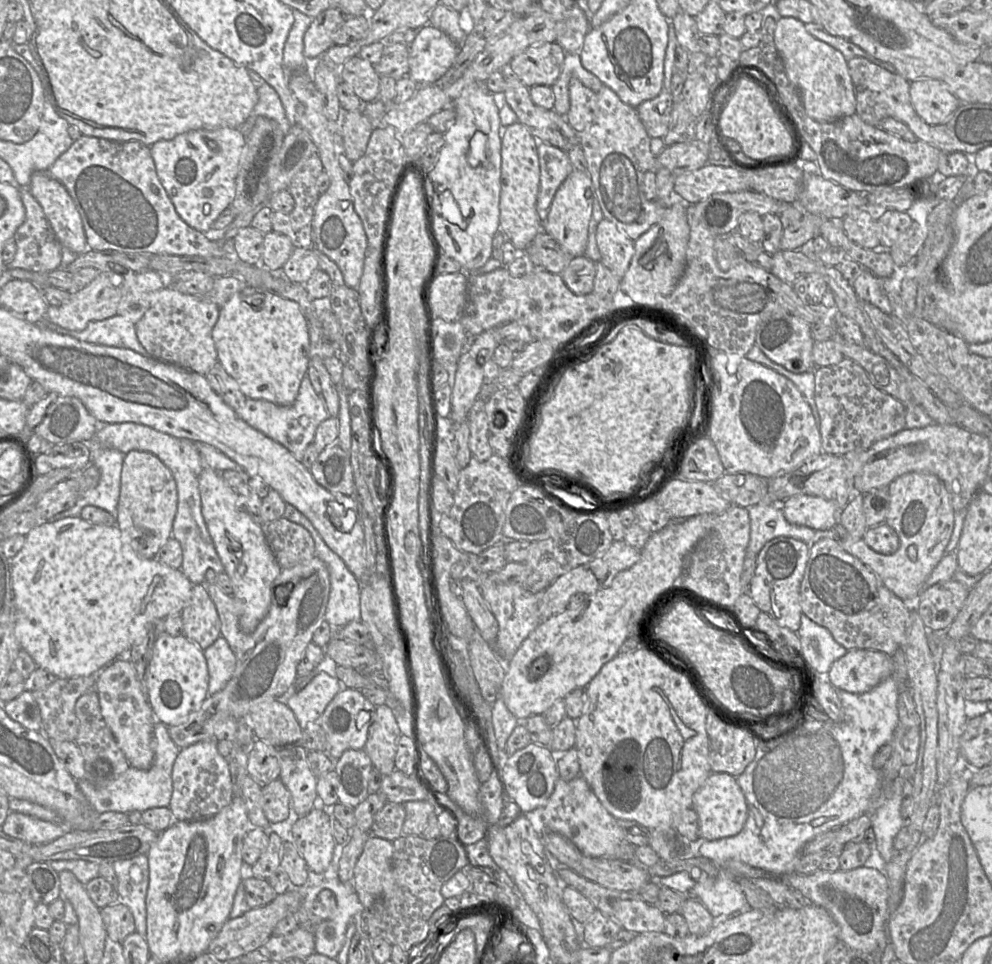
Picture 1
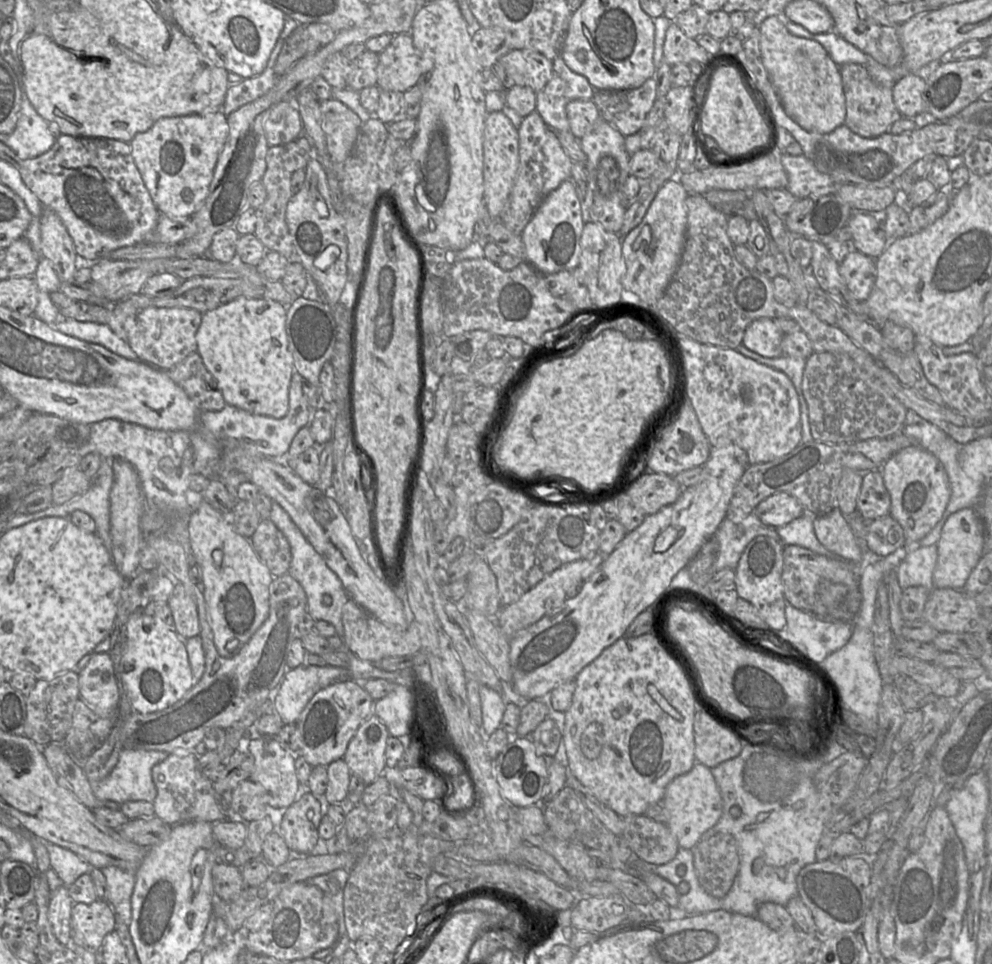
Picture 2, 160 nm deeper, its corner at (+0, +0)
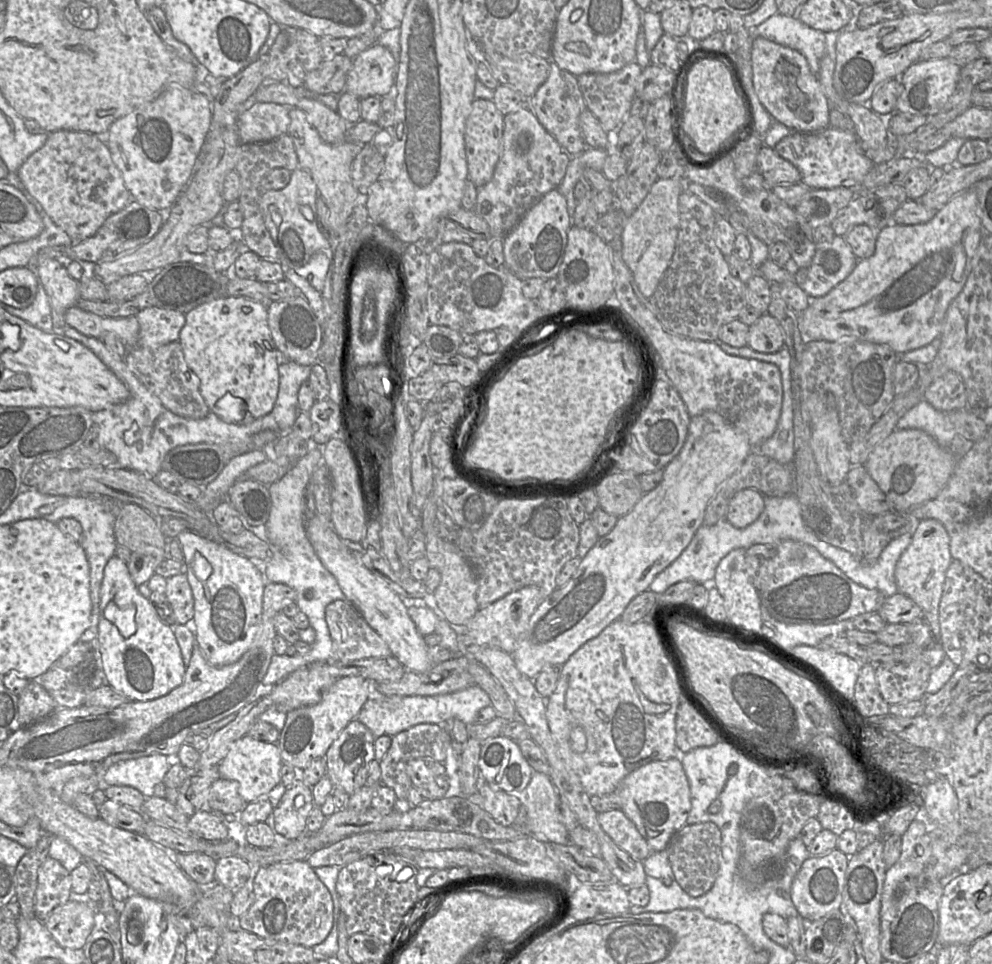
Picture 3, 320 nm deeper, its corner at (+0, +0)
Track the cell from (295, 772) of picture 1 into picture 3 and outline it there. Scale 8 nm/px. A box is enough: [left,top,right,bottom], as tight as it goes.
[217,735,283,803]

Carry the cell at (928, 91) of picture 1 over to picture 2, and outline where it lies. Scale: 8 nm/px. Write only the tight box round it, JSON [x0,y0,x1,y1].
[892,74,925,117]

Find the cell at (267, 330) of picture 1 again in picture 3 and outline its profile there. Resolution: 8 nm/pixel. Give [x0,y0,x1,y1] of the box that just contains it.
[179,296,289,423]

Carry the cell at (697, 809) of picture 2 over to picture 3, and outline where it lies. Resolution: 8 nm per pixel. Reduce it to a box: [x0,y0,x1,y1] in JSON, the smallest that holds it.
[614,756,691,853]

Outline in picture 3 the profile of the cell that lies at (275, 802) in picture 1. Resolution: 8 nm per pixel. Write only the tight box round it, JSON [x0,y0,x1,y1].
[207,779,247,814]

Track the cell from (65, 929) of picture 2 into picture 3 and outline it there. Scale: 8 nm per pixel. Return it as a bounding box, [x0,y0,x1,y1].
[34,856,72,921]

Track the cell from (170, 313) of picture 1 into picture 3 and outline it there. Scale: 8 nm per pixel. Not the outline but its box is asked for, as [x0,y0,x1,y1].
[136,307,185,348]

